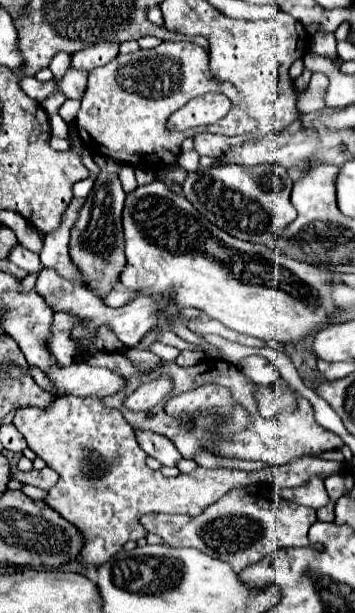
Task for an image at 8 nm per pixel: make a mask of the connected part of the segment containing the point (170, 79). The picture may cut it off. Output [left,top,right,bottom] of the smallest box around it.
[76,42,256,170]

